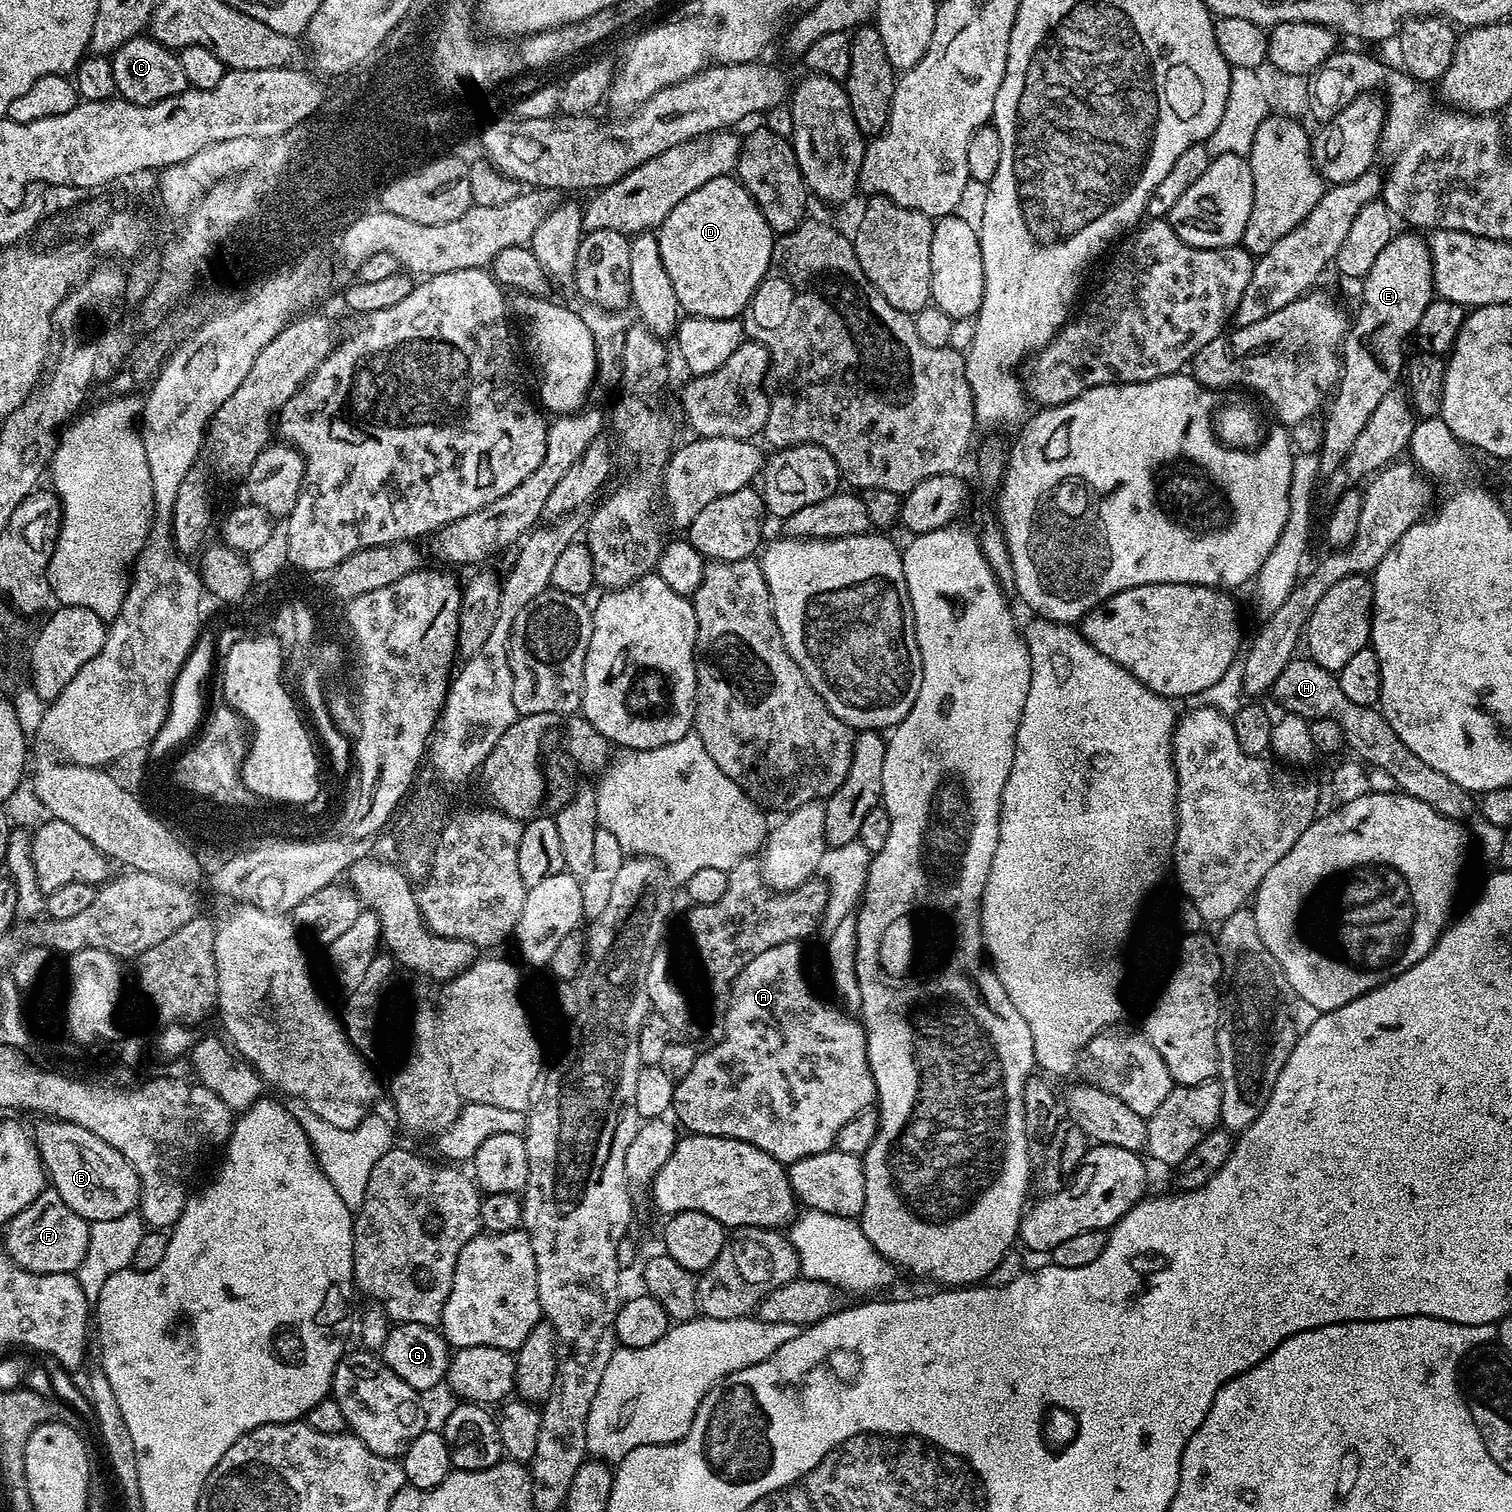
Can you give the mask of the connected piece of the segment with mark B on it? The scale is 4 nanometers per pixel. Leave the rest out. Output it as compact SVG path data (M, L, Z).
M40 1118L35 1122L37 1124L36 1128L34 1127L34 1139L44 1163L47 1179L54 1191L83 1220L93 1222L122 1218L139 1209L142 1199L140 1178L134 1170L134 1166L130 1166L127 1158L118 1150L114 1150L114 1146L110 1146L110 1142L102 1142L102 1138L98 1138L98 1134L65 1120Z

